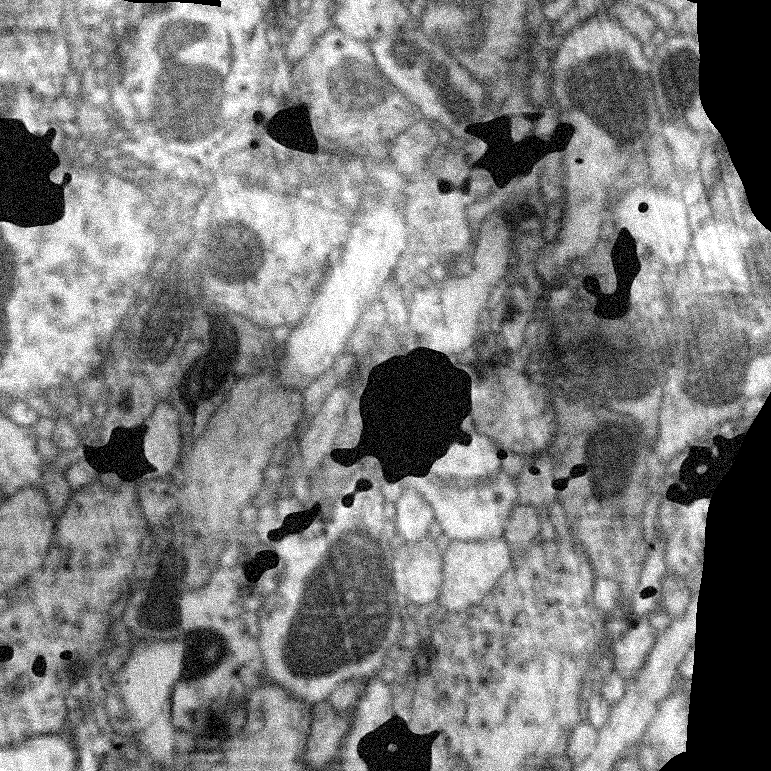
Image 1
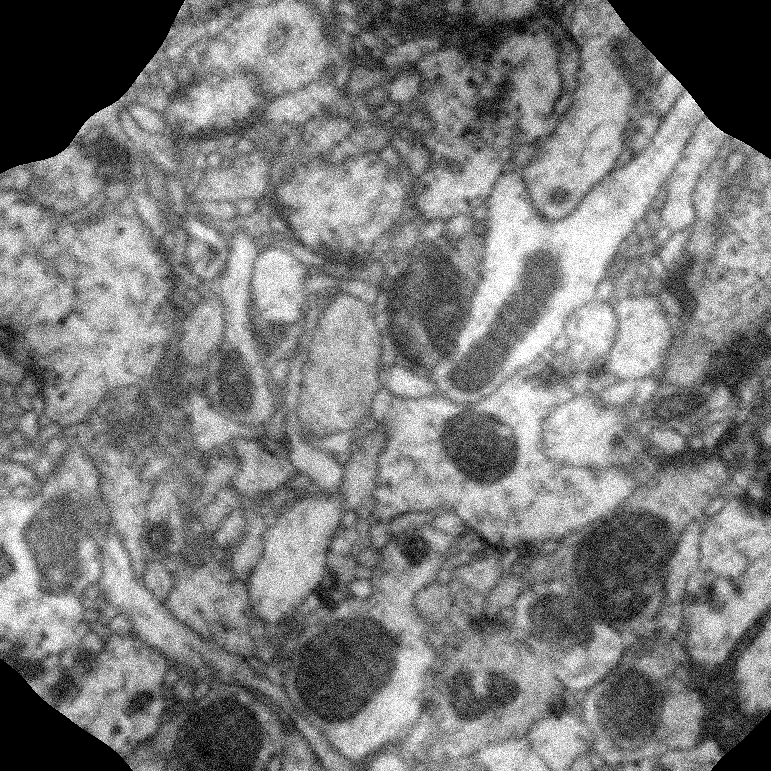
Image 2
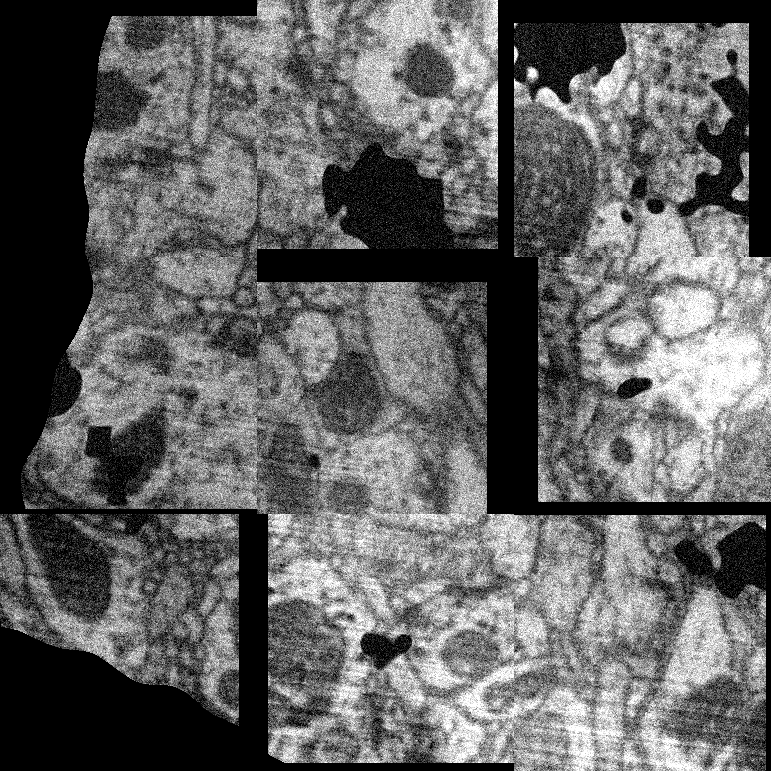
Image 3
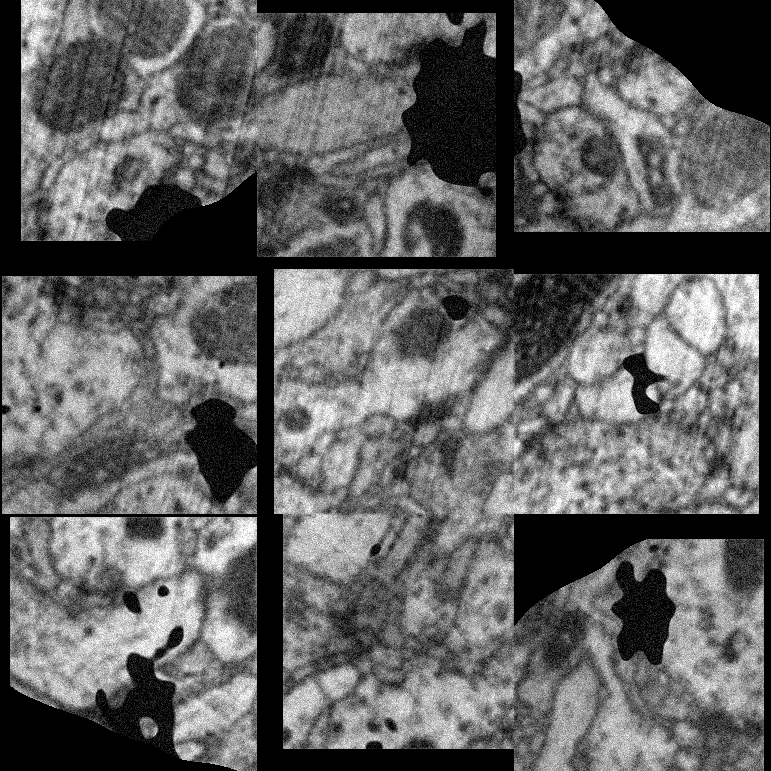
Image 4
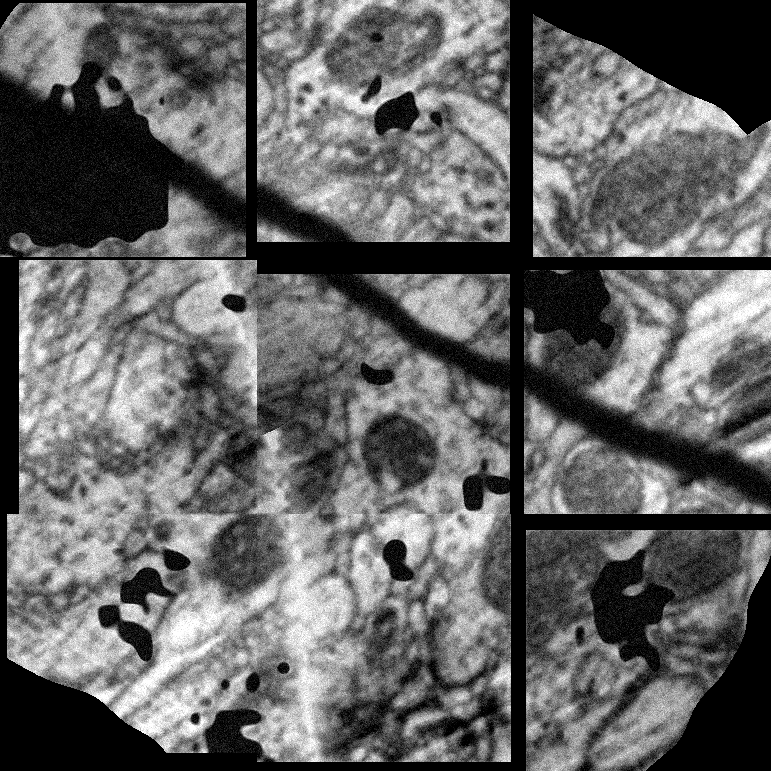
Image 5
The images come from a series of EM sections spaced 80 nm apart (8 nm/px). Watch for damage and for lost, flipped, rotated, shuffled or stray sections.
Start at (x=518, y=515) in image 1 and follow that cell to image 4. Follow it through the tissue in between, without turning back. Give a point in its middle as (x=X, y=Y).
(x=687, y=409)

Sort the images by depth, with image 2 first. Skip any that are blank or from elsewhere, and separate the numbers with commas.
2, 5, 4, 3, 1

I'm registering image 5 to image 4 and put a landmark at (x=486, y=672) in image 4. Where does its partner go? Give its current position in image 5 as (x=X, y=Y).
(x=146, y=471)

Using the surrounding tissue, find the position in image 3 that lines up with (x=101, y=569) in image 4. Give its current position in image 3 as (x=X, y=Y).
(x=439, y=14)

